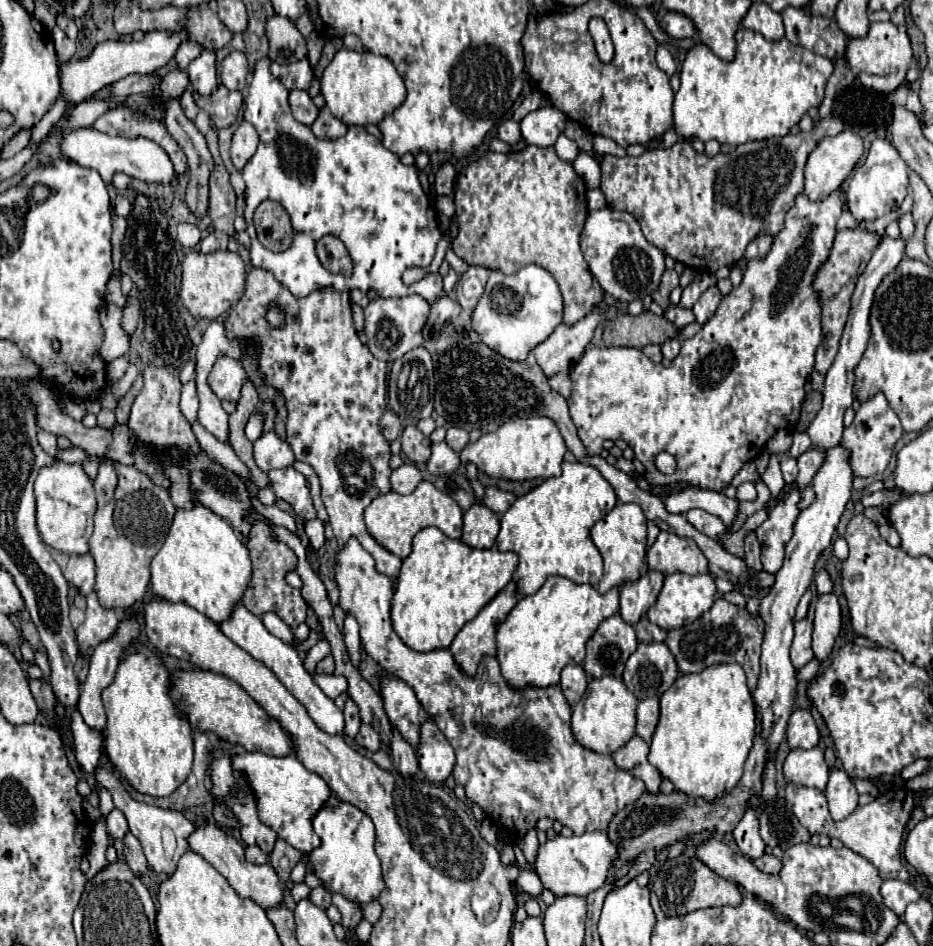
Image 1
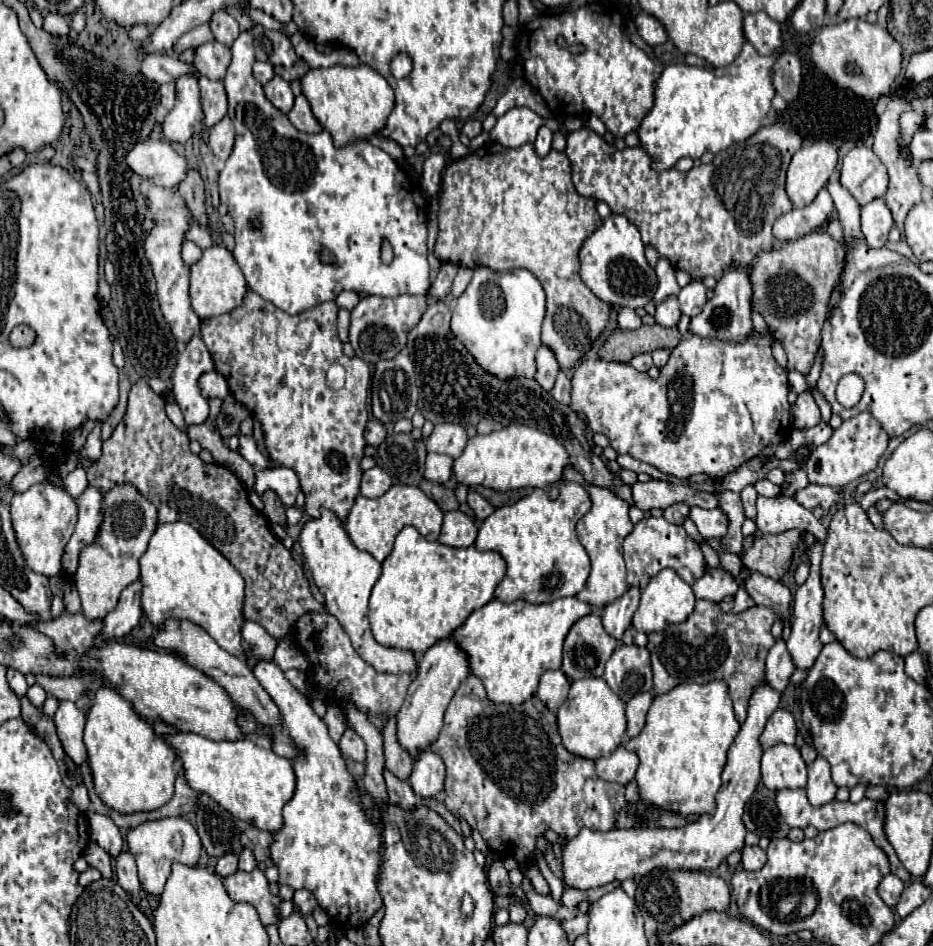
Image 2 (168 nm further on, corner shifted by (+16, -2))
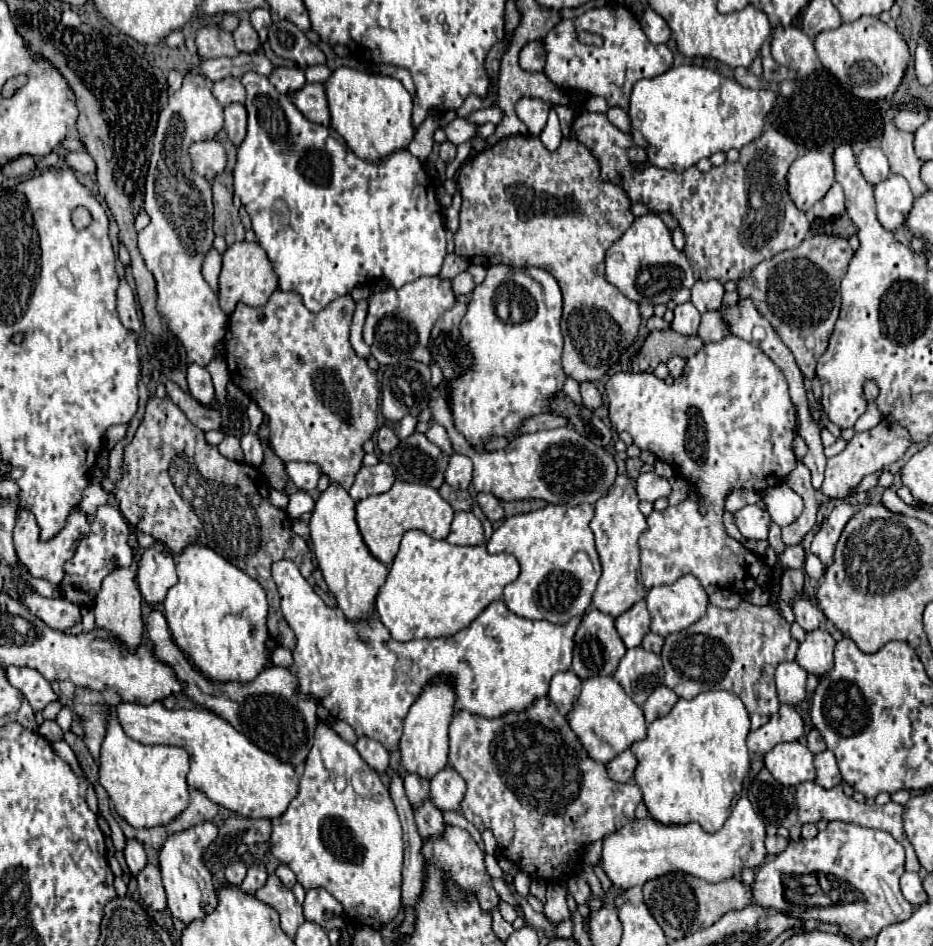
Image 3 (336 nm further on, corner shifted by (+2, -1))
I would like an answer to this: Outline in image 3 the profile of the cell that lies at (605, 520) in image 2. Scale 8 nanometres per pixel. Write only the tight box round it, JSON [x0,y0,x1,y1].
[590,475,646,617]

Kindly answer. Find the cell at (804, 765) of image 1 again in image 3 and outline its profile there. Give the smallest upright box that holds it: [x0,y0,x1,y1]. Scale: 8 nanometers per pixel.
[764,743,814,785]

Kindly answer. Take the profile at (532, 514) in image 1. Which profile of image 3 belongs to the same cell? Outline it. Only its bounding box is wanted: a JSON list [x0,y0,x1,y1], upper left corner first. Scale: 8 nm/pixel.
[488,505,600,623]

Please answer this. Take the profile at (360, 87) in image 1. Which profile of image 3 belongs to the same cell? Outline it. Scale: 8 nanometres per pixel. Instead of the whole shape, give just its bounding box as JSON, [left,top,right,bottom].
[324,67,412,161]

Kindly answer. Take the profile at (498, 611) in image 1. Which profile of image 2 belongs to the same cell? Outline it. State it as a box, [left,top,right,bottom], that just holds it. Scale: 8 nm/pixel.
[396,640,470,758]

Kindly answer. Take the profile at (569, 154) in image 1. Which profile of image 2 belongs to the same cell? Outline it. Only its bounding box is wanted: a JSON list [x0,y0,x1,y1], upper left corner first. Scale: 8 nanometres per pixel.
[536,126,552,156]

